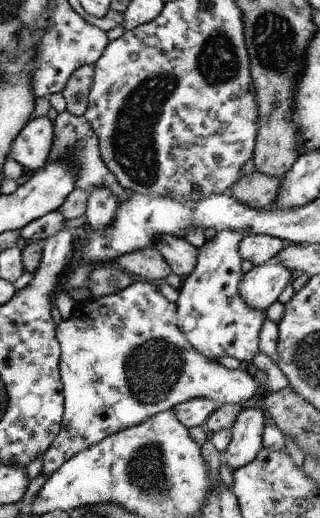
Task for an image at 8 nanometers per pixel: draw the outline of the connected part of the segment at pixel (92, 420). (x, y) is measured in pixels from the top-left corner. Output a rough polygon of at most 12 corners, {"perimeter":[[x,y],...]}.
{"perimeter":[[132,281],[59,322],[66,415],[43,475],[190,399],[268,392],[197,353]]}

